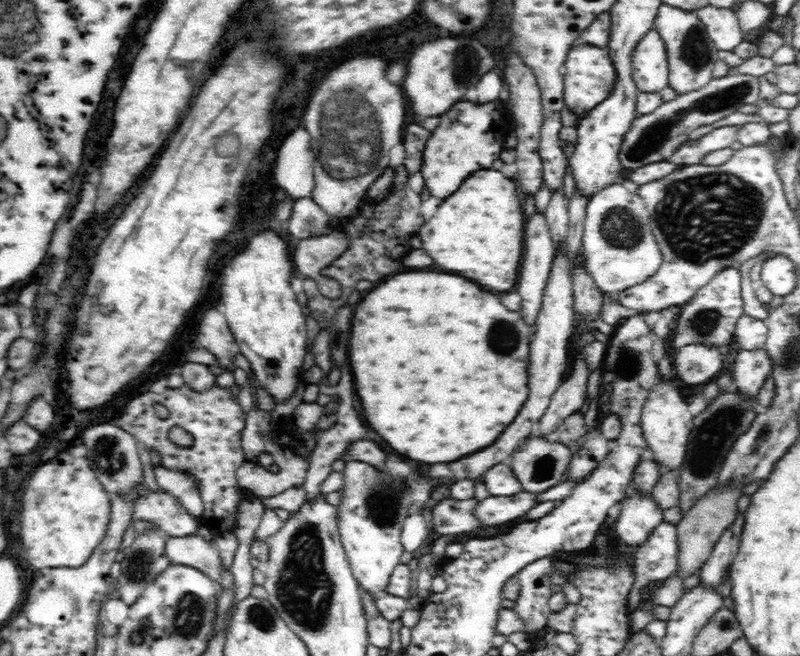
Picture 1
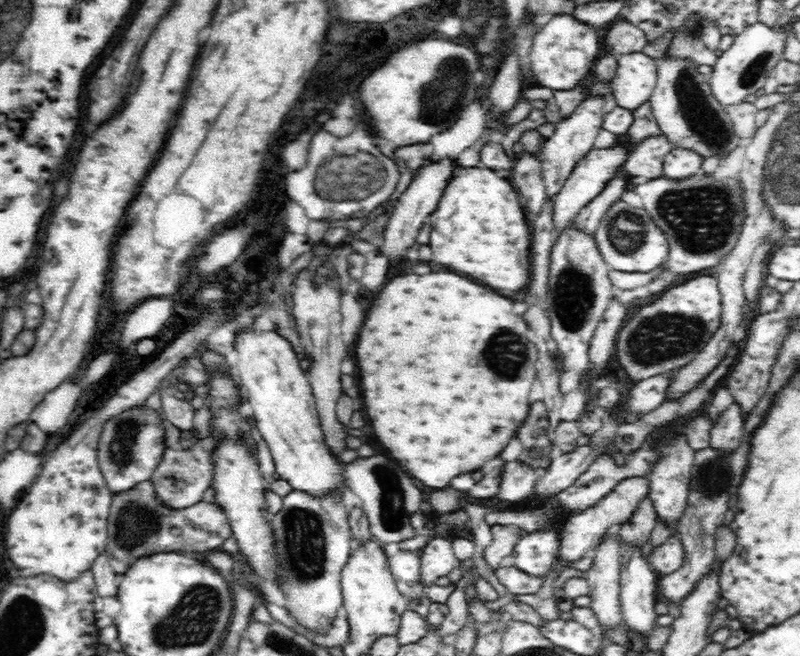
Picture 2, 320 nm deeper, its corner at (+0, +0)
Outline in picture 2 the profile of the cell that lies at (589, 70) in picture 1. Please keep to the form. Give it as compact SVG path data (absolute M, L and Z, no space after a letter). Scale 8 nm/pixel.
M561 13L537 30L530 48L530 69L542 87L570 90L590 74L600 52L600 31L591 24L580 22L573 14Z

